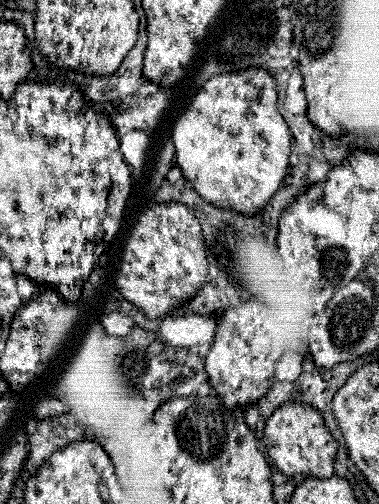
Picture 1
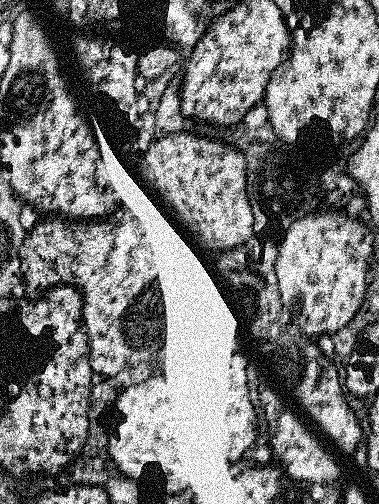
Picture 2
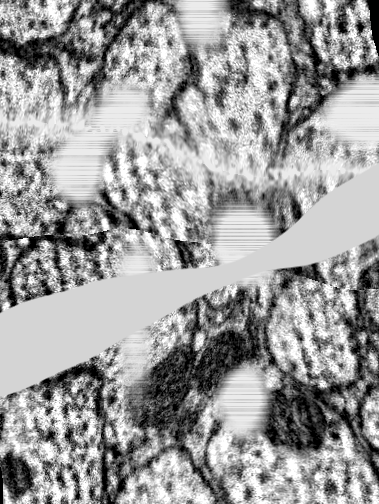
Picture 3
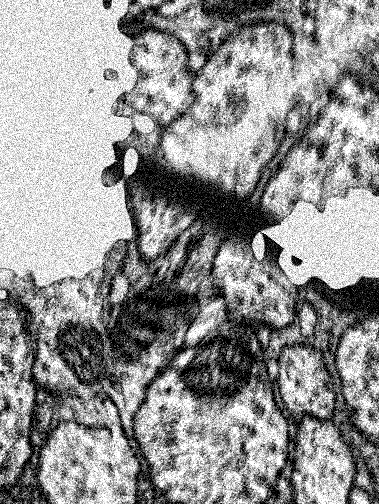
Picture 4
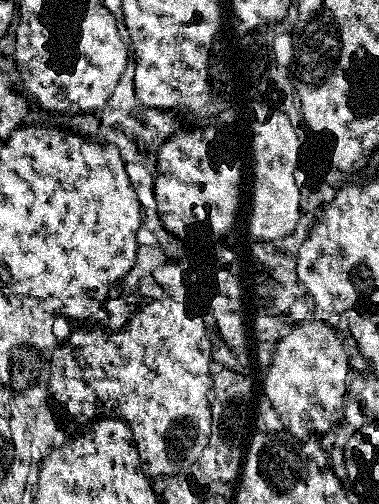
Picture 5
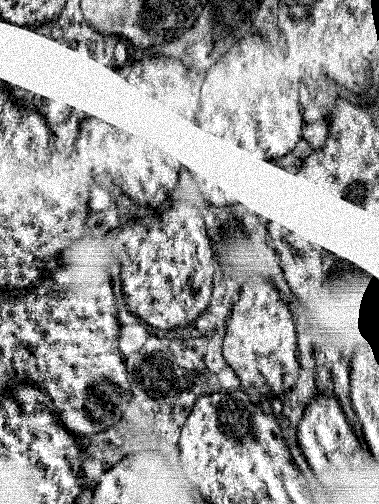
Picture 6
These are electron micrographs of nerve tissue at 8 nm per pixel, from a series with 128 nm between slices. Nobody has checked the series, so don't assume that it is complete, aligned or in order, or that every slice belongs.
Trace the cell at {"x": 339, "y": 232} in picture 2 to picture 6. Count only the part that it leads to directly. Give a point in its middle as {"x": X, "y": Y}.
{"x": 260, "y": 344}

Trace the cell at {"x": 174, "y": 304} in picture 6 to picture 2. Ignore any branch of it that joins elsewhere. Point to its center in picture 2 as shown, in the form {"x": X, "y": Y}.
{"x": 200, "y": 185}

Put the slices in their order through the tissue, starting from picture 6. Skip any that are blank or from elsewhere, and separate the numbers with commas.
6, 5, 1, 4, 3, 2

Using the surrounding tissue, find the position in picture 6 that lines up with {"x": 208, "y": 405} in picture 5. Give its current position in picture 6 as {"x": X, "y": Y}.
{"x": 128, "y": 361}

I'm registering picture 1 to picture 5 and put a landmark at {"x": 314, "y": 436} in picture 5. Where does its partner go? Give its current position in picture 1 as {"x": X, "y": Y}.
{"x": 239, "y": 415}

